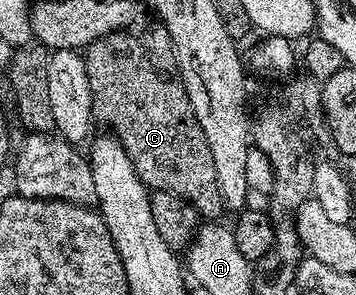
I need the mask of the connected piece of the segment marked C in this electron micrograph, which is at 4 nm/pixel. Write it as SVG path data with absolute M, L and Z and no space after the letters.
M156 27L148 33L135 33L139 31L120 31L118 33L110 33L101 39L97 39L93 44L87 46L85 50L84 63L85 70L88 71L89 87L92 95L91 115L96 122L99 121L103 125L108 125L110 132L121 143L121 147L125 147L125 155L129 155L129 159L133 163L133 171L137 171L137 175L142 179L143 184L148 190L169 191L173 195L189 201L193 208L199 212L200 218L215 219L219 212L224 212L225 206L221 199L221 191L217 185L217 171L213 168L213 155L209 152L209 143L205 143L205 131L201 131L201 123L197 123L197 115L193 115L193 103L189 103L189 95L185 91L185 83L183 76L179 74L179 64L177 63L177 55L173 51L173 39L169 39L166 29Z

